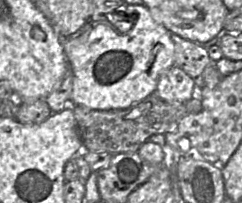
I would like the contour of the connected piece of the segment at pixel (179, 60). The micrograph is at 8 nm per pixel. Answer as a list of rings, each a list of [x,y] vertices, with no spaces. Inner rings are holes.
[[[170,33],[175,46],[174,65],[186,71],[195,81],[199,88],[205,86],[203,72],[211,62],[208,49],[184,39],[174,33]]]

